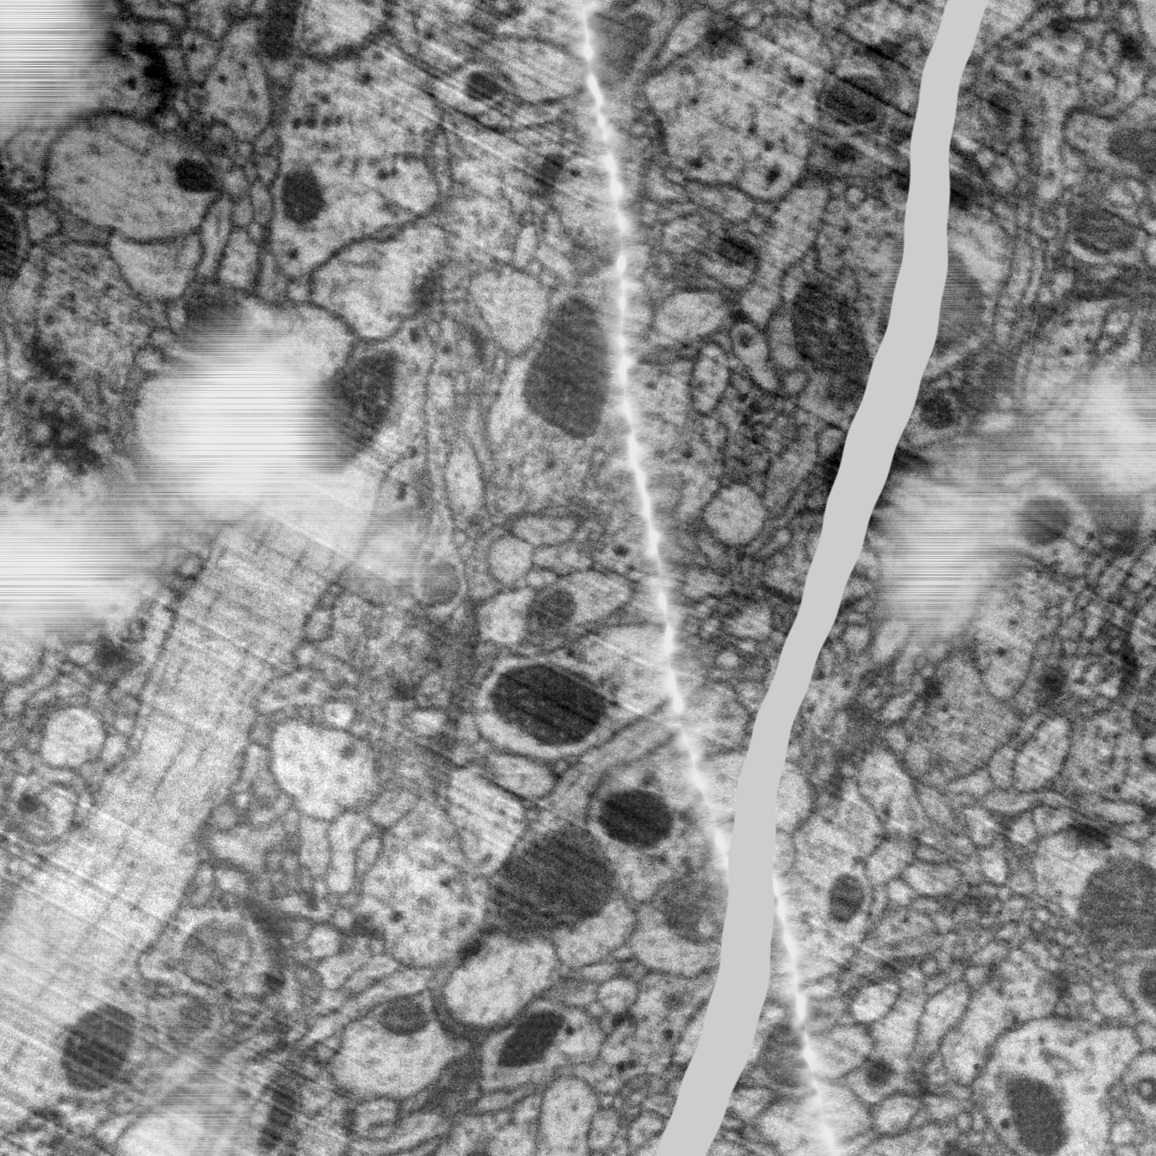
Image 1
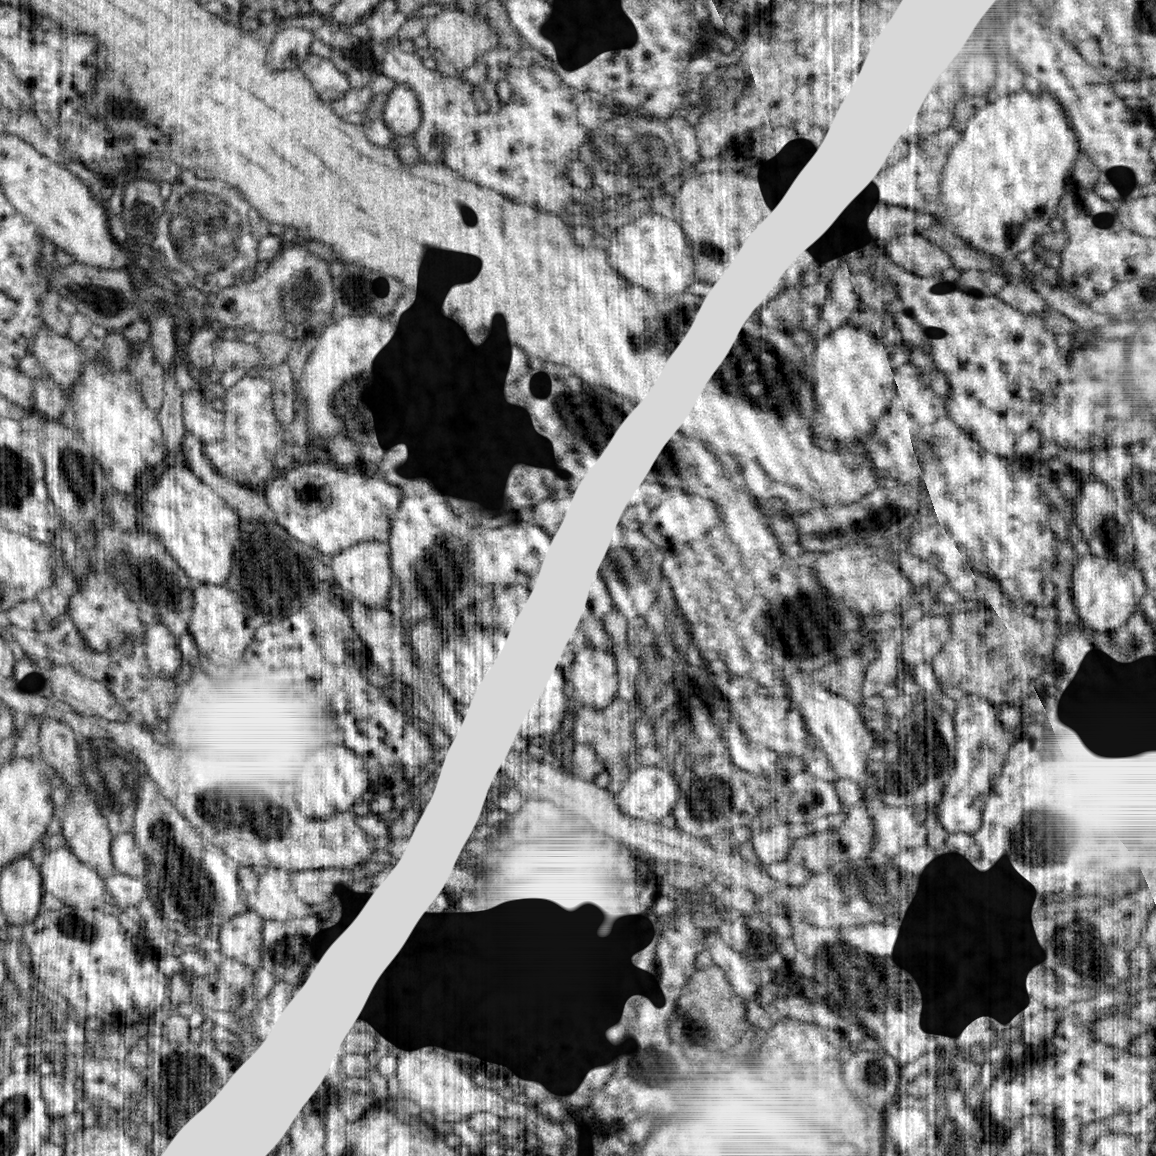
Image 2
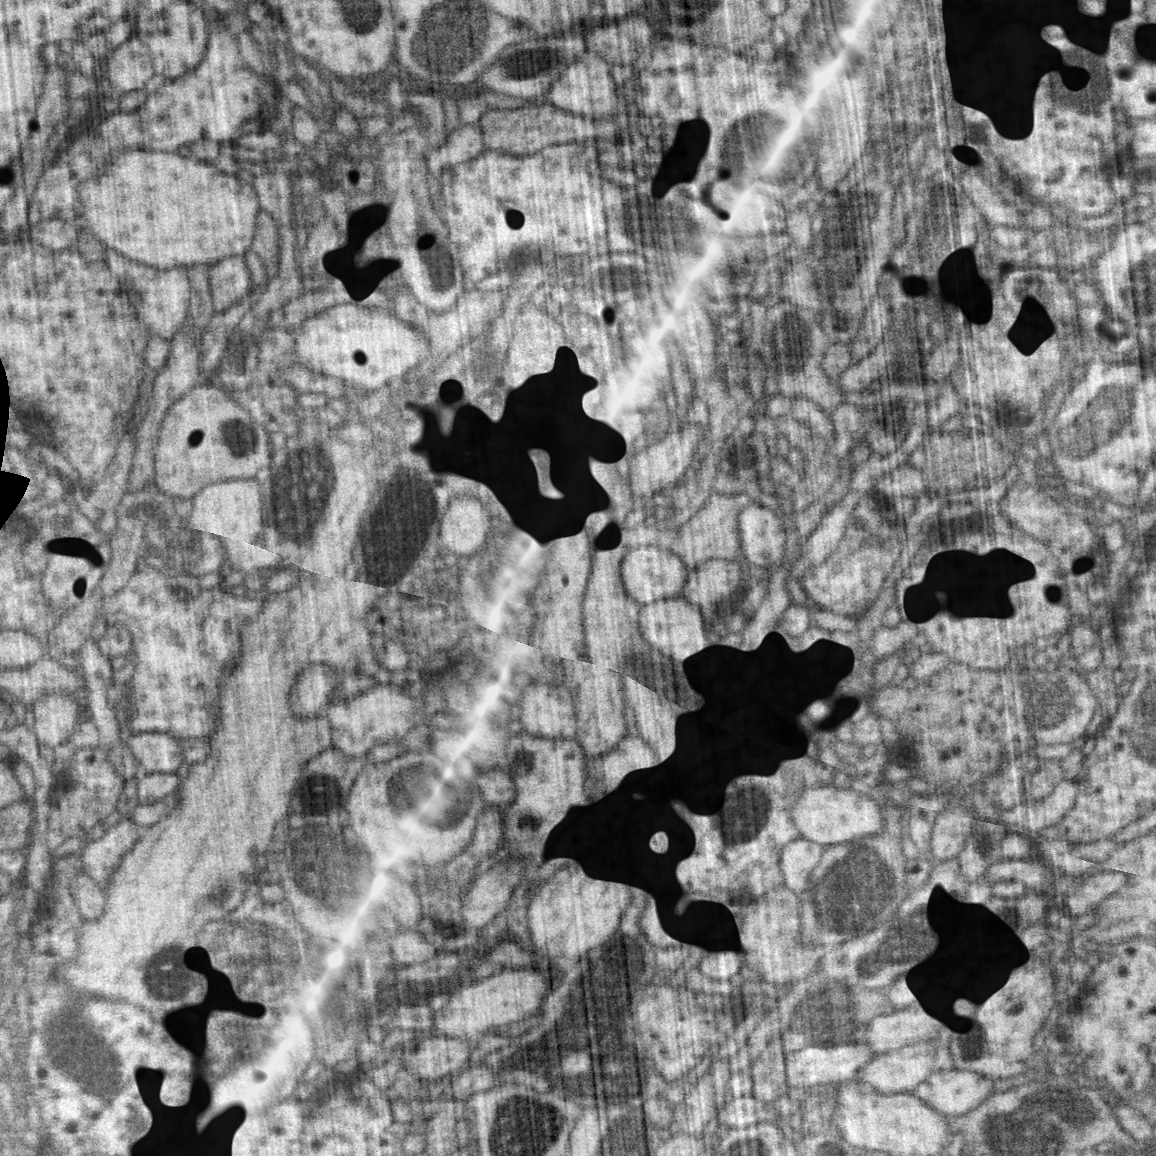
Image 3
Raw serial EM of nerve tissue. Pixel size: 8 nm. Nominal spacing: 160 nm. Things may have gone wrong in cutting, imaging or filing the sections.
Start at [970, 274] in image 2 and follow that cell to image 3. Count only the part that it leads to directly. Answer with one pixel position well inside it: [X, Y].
[265, 232]

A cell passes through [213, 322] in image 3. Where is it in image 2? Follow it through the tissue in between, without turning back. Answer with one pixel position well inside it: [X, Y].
[1009, 376]

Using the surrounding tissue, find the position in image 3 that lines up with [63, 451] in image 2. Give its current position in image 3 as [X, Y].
[485, 1077]

